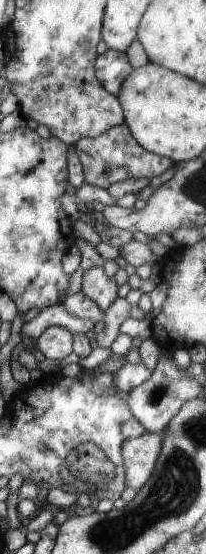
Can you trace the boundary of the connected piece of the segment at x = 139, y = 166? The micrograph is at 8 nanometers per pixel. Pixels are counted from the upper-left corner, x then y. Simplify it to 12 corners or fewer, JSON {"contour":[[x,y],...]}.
{"contour":[[125,122],[74,148],[84,181],[138,188],[175,163],[146,150]]}

